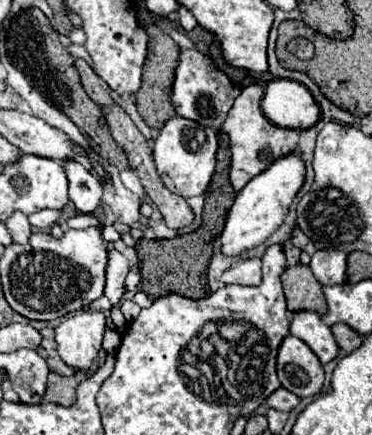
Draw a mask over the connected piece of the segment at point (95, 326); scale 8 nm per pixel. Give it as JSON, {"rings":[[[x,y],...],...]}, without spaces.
{"rings":[[[79,311],[55,327],[57,353],[73,369],[87,371],[103,341],[107,317],[101,311]]]}

